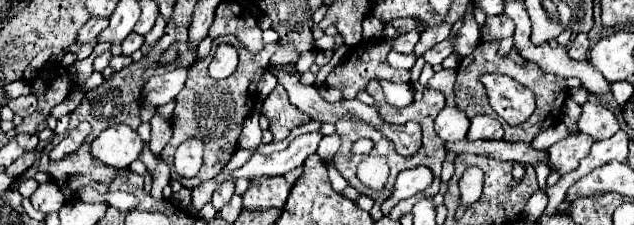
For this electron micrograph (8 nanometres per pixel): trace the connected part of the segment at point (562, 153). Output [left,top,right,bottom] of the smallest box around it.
[547,134,593,176]

